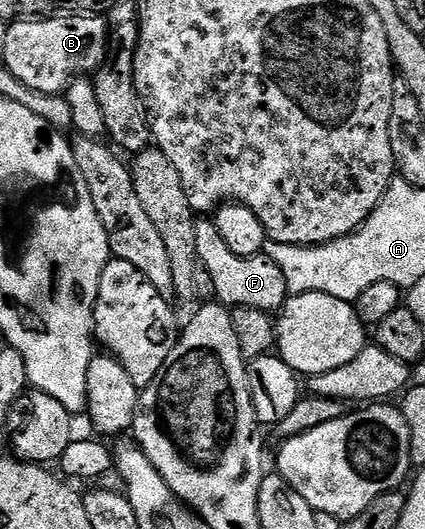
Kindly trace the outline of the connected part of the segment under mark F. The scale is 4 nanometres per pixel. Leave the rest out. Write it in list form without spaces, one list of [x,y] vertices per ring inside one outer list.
[[[208,219],[197,220],[195,226],[195,250],[197,262],[206,268],[211,274],[211,282],[214,283],[212,295],[220,303],[235,308],[254,308],[270,314],[280,313],[291,293],[287,286],[287,280],[283,278],[283,270],[271,262],[264,254],[260,256],[240,256],[233,253],[223,238],[219,238],[219,230]]]

